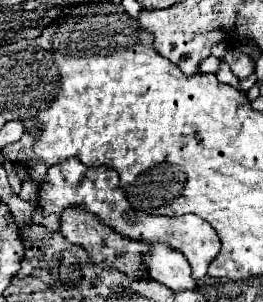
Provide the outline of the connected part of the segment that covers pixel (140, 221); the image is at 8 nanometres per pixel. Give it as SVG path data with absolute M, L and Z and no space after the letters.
M68 158L58 164L52 164L48 168L46 178L40 184L38 206L42 208L44 216L46 214L62 214L66 208L74 206L74 208L80 208L84 212L94 214L102 224L106 224L108 228L112 228L114 232L118 232L124 238L144 240L144 242L162 242L162 244L166 244L186 256L186 260L192 266L194 280L200 280L206 276L210 262L220 252L218 234L214 232L214 228L206 220L198 218L194 214L170 218L170 216L152 216L152 214L138 212L126 200L126 196L120 188L120 180L118 180L116 170L112 170L108 166L86 168L78 158Z

